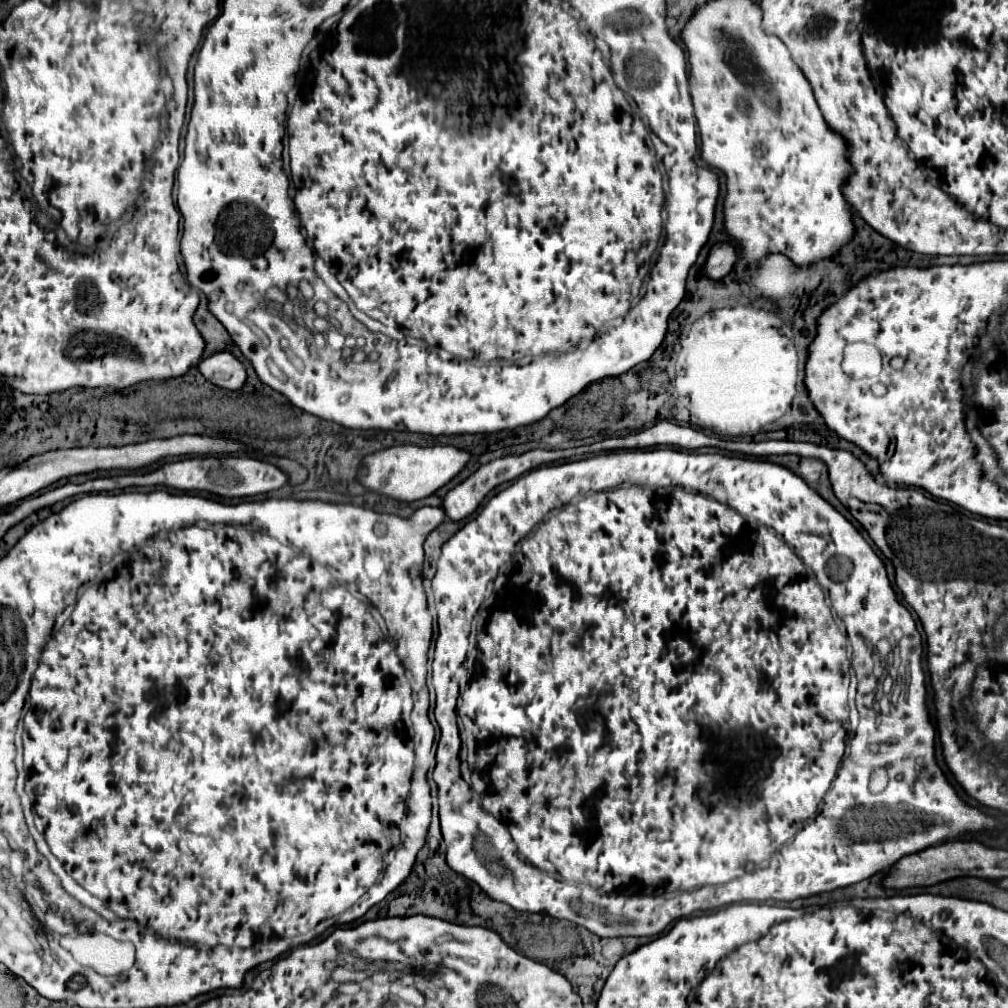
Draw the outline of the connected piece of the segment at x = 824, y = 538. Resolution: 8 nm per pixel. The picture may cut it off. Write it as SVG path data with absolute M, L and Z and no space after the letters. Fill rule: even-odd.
M624 449L624 450L616 450L616 451L610 451L610 452L602 452L602 453L598 453L598 454L594 454L594 455L590 455L590 456L588 456L588 457L586 457L586 458L585 458L585 459L581 459L581 461L567 461L567 462L565 462L565 463L559 463L559 464L558 464L558 465L551 465L551 464L549 464L549 465L547 465L547 466L546 466L546 465L543 465L543 466L541 466L541 467L539 467L539 468L537 468L537 469L534 469L534 470L531 470L531 473L527 473L527 474L524 474L524 475L523 475L523 477L521 477L521 479L517 479L517 481L515 481L515 483L513 483L513 485L509 485L509 487L507 487L507 489L503 489L503 491L499 491L499 493L497 493L497 495L493 495L493 497L491 497L491 499L489 499L489 503L487 503L487 505L485 505L485 507L483 507L483 509L481 509L481 511L479 511L479 513L477 513L477 515L475 515L475 517L473 517L473 519L471 519L471 521L469 521L469 523L467 523L467 525L465 525L465 527L463 527L463 529L459 529L459 531L457 531L457 533L455 533L455 535L453 535L453 537L451 537L451 539L449 539L449 541L447 541L447 543L445 543L445 545L443 545L443 549L441 549L441 557L439 557L439 559L437 559L437 573L435 573L435 577L433 577L433 583L431 583L431 587L433 587L433 595L435 595L435 609L437 609L437 615L439 615L439 617L437 617L437 621L439 621L439 637L437 637L437 641L435 641L435 659L433 659L433 665L431 665L431 667L433 667L433 687L435 687L435 709L433 709L433 713L435 713L435 719L437 719L437 723L439 723L439 727L441 727L441 739L439 739L439 745L437 745L437 765L435 765L435 769L433 769L433 775L431 775L431 777L433 777L433 781L435 781L435 783L437 783L437 789L439 789L439 791L437 791L437 795L439 795L439 819L441 819L441 835L443 835L443 841L445 841L445 845L447 845L447 847L446 847L446 851L445 851L445 857L446 857L446 862L447 862L447 865L449 865L449 867L451 867L451 869L453 869L453 871L457 871L457 873L461 873L461 875L465 875L465 877L467 877L467 879L471 879L471 881L473 881L473 883L477 883L477 885L479 885L479 887L481 887L481 889L483 889L483 891L485 891L485 893L487 893L487 895L489 895L489 897L491 897L491 899L495 899L495 901L503 901L503 903L507 903L507 905L511 905L511 907L513 907L513 909L517 909L517 911L531 911L531 913L549 913L549 915L551 915L551 917L555 917L555 919L567 919L567 921L571 921L571 923L577 923L577 925L581 925L581 927L585 927L585 929L589 929L589 931L591 931L591 933L595 933L595 935L599 935L599 937L625 937L625 935L635 935L635 937L641 937L641 935L645 935L645 937L651 937L651 935L659 935L659 933L663 933L663 931L665 931L665 927L667 927L667 925L669 925L669 923L673 923L673 921L677 921L677 919L681 919L681 917L689 917L689 915L693 915L693 913L695 913L695 911L711 911L711 909L719 909L719 907L725 907L725 905L731 905L731 903L743 903L743 901L795 901L795 899L801 899L801 897L811 897L811 895L817 895L817 893L825 893L825 891L835 891L835 889L841 889L841 887L849 887L849 885L855 885L855 883L859 883L859 881L863 881L863 879L869 879L869 877L873 877L873 875L875 875L875 873L879 873L879 871L887 871L887 869L891 869L891 867L893 867L893 865L895 865L895 863L897 863L897 861L899 861L899 859L901 859L901 857L905 857L905 855L909 855L909 853L917 853L917 851L921 851L921 849L925 849L925 847L931 847L931 845L935 845L935 843L941 843L941 841L945 841L945 839L953 839L953 837L959 837L959 835L965 835L965 833L983 833L983 831L987 831L987 833L991 833L991 835L997 835L997 833L1001 833L1001 831L1005 831L1005 823L1003 823L1003 821L1001 821L1001 817L995 817L995 815L989 815L989 813L985 813L985 811L983 811L983 809L981 809L981 807L979 807L979 805L971 805L971 803L967 803L967 801L965 801L965 799L963 799L963 797L961 797L961 795L959 795L959 793L957 793L957 789L955 789L955 787L953 787L953 785L951 785L951 783L949 783L949 779L947 779L947 775L945 775L945 773L943 773L943 769L941 769L941 767L939 767L939 763L937 763L937 759L935 759L935 725L933 725L933 721L931 721L931 715L929 715L929 707L927 707L927 687L925 687L925 671L923 671L923 667L921 667L921 657L923 657L923 643L921 643L921 635L919 635L919 631L917 631L917 627L915 627L915 621L913 621L913 617L911 617L911 611L909 611L909 609L907 609L907 607L905 607L905 605L903 605L903 603L899 603L899 599L897 599L897 593L895 593L895 589L893 589L893 585L891 585L891 581L889 581L889 575L887 575L887 569L885 569L885 563L883 563L883 561L881 561L881 557L879 557L879 555L877 555L877 553L875 553L875 549L873 549L873 547L871 547L871 545L869 545L869 543L867 543L867 541L865 541L865 537L863 537L863 535L861 535L861 531L859 531L859 529L857 529L857 527L855 527L855 525L853 525L853 523L851 523L851 521L847 521L847 519L845 519L845 517L843 517L843 515L841 515L841 513L839 513L839 511L837 511L837 509L835 509L835 507L833 507L833 505L831 505L831 503L827 503L827 501L825 501L825 499L823 499L823 497L821 497L821 495L817 495L817 493L815 493L815 491L813 491L813 489L811 489L811 487L809 487L809 485L807 485L807 483L805 483L805 481L803 481L803 479L801 479L801 477L797 477L797 475L795 475L795 473L793 473L793 471L789 471L789 469L787 469L787 467L781 467L781 465L777 465L777 463L773 463L773 462L771 462L771 461L765 461L765 460L760 460L760 459L749 459L749 457L727 457L727 455L719 455L719 453L685 453L685 451L679 451L679 450L675 450L675 449L653 449L653 450L648 450L648 449L629 449L629 450L626 450L626 449ZM489 581L493 581L493 593L491 593L491 597L489 597L489 599L487 599L487 601L485 601L485 603L483 603L483 605L481 605L481 601L483 601L483 597L485 597L485 585L489 585ZM765 591L777 591L777 595L779 595L779 597L777 597L777 609L779 609L779 611L777 611L777 613L775 613L775 611L771 611L771 609L769 609L769 607L771 607L771 605L769 605L769 595L765 595ZM769 613L775 613L775 615L779 615L779 621L781 621L781 623L779 623L779 633L777 633L777 631L775 631L775 633L773 633L773 637L769 637ZM833 615L837 615L837 617L839 617L839 619L841 619L841 621L843 621L843 625L845 625L845 631L847 631L847 635L849 635L849 641L851 641L851 645L853 645L853 669L855 669L855 673L857 673L857 679L859 679L859 685L857 685L857 701L859 701L859 709L877 709L877 713L881 713L881 711L879 711L879 707L877 707L877 699L875 699L875 691L877 691L877 677L873 677L873 667L875 667L875 661L873 661L873 645L877 645L877 641L879 641L879 639L883 639L883 637L887 637L887 639L891 639L891 631L893 631L893 629L895 629L895 627L901 627L901 631L903 631L903 637L901 637L901 639L899 639L899 641L897 641L897 645L905 645L905 655L907 655L907 665L909 665L909 679L907 679L907 685L905 685L905 699L903 699L903 701L897 701L897 705L895 705L895 709L893 709L893 711L897 711L897 713L899 713L899 715L901 715L901 717L903 717L903 721L901 721L901 725L899 725L899 729L897 729L897 739L889 739L889 741L887 741L887 735L889 735L889 733L887 733L887 729L889 729L889 727L887 727L887 719L889 719L889 717L887 717L887 715L889 715L889 713L881 713L881 717L885 717L885 725L873 725L873 719L875 719L875 713L867 713L867 715L863 715L863 719L861 719L861 729L859 729L859 733L857 733L857 735L855 735L855 739L853 739L853 741L851 741L851 745L849 745L849 755L845 755L845 757L843 757L843 753L845 753L845 747L847 747L847 721L849 721L849 708L848 708L848 688L849 688L849 684L850 684L850 677L849 677L849 676L850 676L850 674L849 674L849 661L847 661L847 653L845 653L845 645L843 645L843 641L845 641L845 639L843 639L843 633L841 633L841 629L839 629L839 625L837 625L837 621L835 621L835 617L833 617ZM471 623L475 623L475 631L477 631L477 633L475 633L475 635L473 635L473 637L471 637L471 639L469 639L469 629L471 629ZM761 637L769 637L769 645L761 645ZM461 661L465 661L465 663L463 663L463 667L465 667L465 671L467 671L467 681L465 681L465 685L463 685L463 689L461 689L461 705L459 705L459 709L457 709L457 697L459 697L459 683L457 683L457 679L455 679L455 671L457 671L457 669L459 669L459 667L461 667ZM463 743L465 743L465 745L467 745L467 763L469 763L469 769L471 769L471 781L469 781L469 783L467 783L467 781L461 781L461 777L463 777L463 775L461 775L461 769L459 769L459 767L461 767L461 761L459 761L459 751L461 751L461 745L463 745ZM877 769L883 769L883 771L887 771L887 773L889 773L889 783L887 783L887 787L885 787L885 789L883 789L883 791L881 791L881 793L875 793L875 795L873 795L873 793L869 793L869 777L871 777L871 773L873 773L873 771L877 771ZM627 895L629 895L629 897L631 897L631 895L633 895L633 897L635 897L635 895L643 895L643 899L645 899L645 903L627 903ZM597 905L601 905L601 907L603 907L603 909L605 909L605 913L607 913L607 917L605 917L605 919L601 919L601 921L599 921L599 917L601 917L601 915L599 915L599 913L595 913L595 907L597 907Z

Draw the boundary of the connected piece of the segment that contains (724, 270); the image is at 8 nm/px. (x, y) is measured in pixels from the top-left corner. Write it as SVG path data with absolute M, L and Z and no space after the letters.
M717 243L711 249L709 259L707 259L703 271L711 279L721 279L721 277L725 277L733 269L735 261L737 261L735 247L731 243Z

